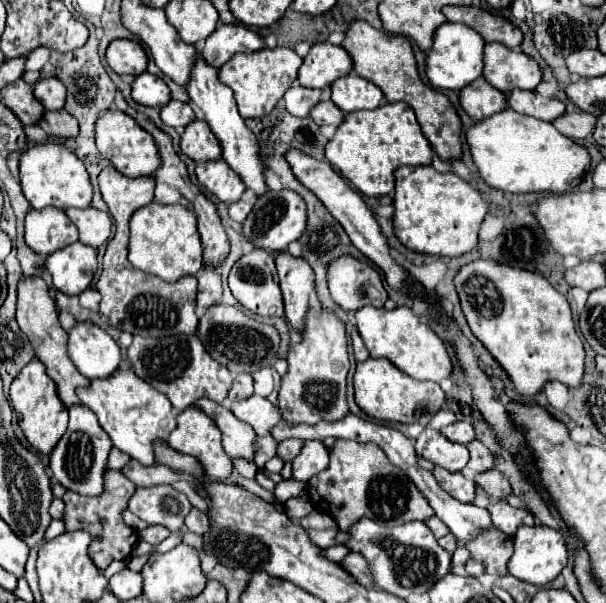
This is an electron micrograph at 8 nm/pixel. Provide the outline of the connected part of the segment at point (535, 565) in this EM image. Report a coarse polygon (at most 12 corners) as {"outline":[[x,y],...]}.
{"outline":[[520,526],[508,572],[548,584],[568,562],[564,536]]}

